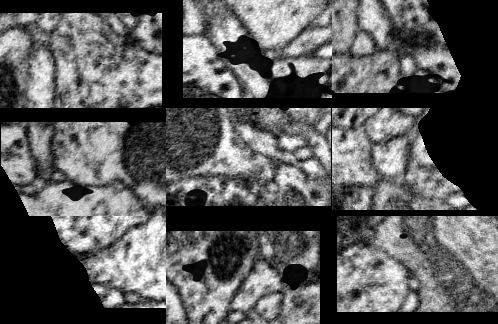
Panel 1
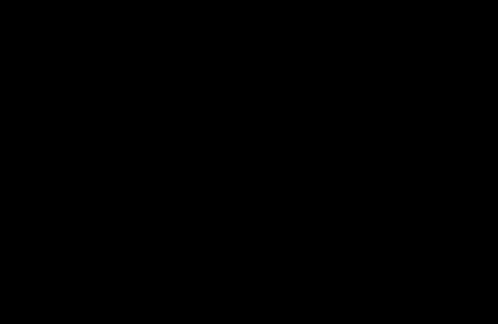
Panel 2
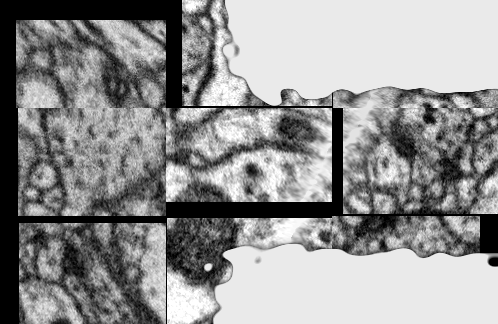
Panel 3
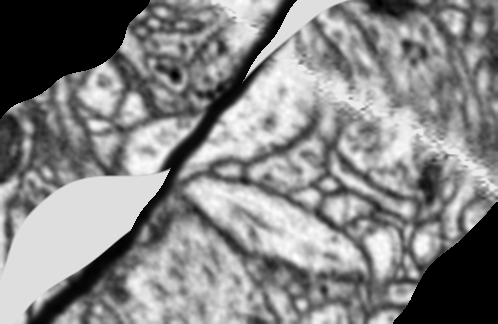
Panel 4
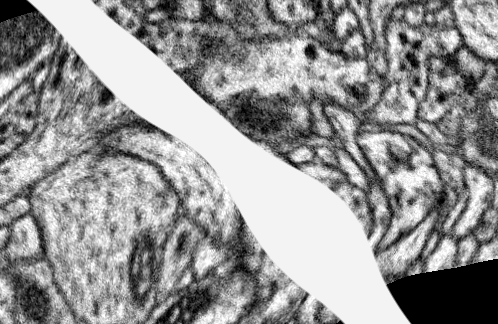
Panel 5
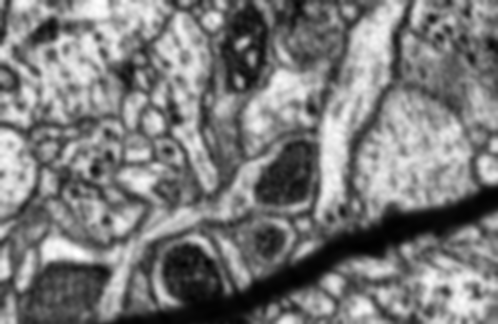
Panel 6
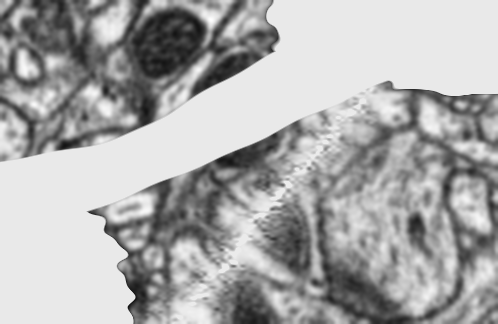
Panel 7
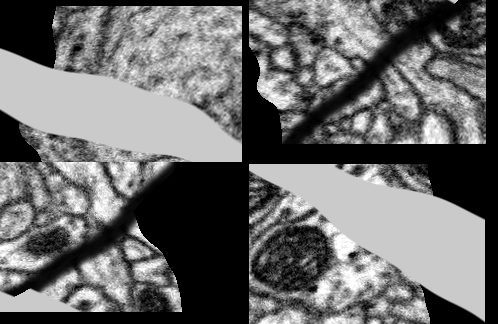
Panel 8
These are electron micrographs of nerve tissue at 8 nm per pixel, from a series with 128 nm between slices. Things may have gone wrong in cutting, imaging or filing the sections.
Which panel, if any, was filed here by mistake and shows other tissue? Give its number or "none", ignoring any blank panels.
none

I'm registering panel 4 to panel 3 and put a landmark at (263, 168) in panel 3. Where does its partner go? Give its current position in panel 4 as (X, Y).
(263, 142)

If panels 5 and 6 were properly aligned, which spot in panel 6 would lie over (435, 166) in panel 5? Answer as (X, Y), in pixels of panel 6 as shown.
(152, 297)

